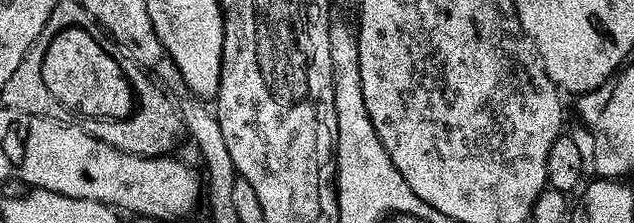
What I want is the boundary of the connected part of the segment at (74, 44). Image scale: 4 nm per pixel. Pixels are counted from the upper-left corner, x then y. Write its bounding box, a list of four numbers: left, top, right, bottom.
[41,27,136,121]

